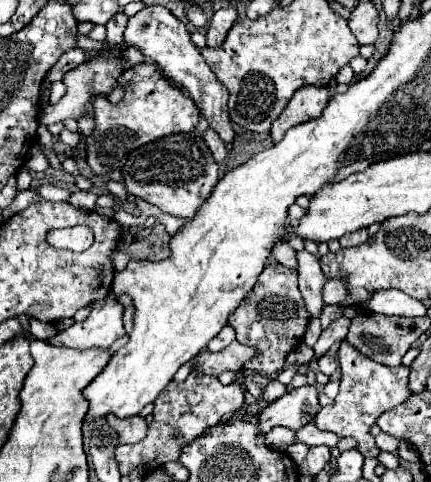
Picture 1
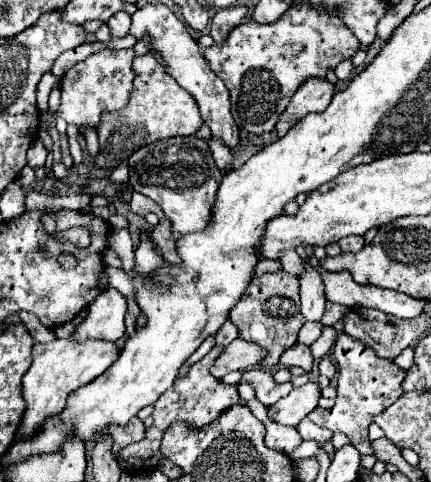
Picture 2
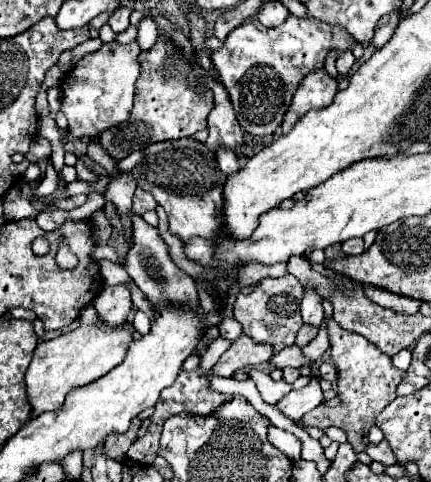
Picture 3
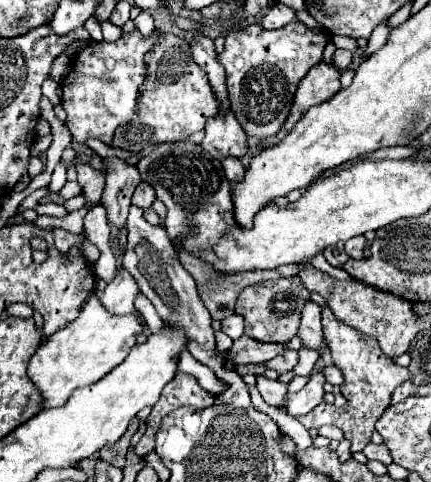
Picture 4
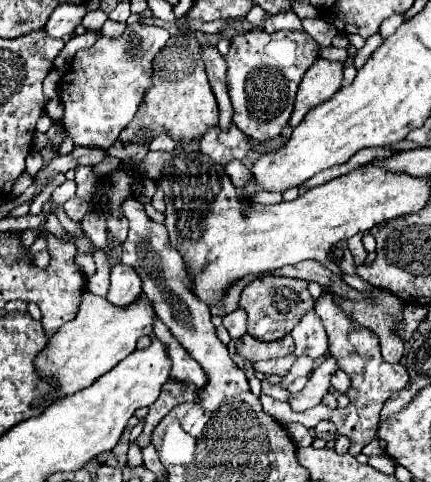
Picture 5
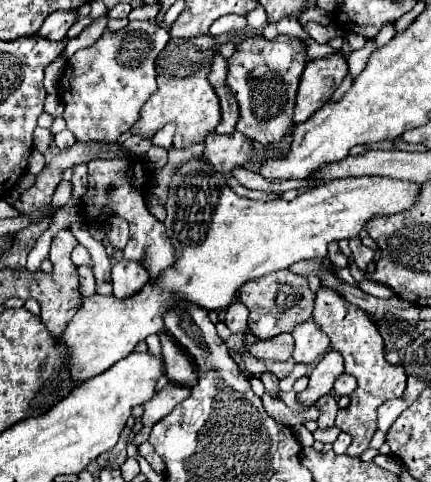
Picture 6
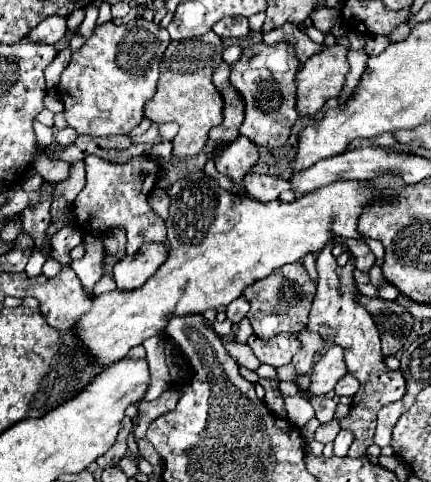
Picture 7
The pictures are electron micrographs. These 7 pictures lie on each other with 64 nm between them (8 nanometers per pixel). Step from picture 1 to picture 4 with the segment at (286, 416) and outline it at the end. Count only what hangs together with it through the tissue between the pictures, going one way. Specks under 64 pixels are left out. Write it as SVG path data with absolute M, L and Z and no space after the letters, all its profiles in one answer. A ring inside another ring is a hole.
M318 372L318 374L312 374L308 384L300 390L300 392L288 392L286 398L284 398L284 410L290 414L290 416L304 416L308 414L310 410L314 410L320 402L322 402L322 396L324 396L324 376Z

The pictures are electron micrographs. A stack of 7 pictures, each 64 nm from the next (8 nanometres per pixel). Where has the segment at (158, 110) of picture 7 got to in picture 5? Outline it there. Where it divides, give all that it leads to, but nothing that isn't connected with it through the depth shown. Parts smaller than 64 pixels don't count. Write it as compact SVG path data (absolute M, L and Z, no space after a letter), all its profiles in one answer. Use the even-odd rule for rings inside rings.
M170 36L168 44L152 60L152 88L144 94L142 106L132 124L120 132L120 142L148 144L150 138L170 134L172 140L192 142L204 136L206 128L218 124L218 104L206 78L204 62L200 58L200 42L190 36Z

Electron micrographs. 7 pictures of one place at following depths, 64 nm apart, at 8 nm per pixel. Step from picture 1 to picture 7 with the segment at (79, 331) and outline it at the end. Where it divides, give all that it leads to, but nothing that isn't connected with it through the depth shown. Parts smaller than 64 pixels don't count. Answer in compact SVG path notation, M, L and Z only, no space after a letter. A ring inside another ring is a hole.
M144 244L136 256L126 256L116 262L112 278L118 290L136 290L140 288L166 260L168 252L162 244Z

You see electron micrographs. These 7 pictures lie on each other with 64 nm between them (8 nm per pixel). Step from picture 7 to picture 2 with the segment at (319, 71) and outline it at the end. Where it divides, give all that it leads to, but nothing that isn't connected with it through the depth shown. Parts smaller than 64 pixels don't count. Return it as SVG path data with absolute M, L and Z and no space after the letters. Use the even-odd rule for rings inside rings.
M310 78L292 96L288 108L282 112L276 124L276 136L282 138L298 120L310 112L324 112L334 96L334 86L328 80Z

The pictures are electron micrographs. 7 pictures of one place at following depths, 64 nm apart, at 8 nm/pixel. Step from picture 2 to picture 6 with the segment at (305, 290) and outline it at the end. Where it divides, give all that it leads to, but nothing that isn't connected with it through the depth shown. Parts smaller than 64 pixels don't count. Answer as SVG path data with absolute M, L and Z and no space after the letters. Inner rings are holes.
M310 318L304 324L296 326L292 330L292 336L296 340L294 354L292 354L296 362L312 364L314 360L318 360L318 356L326 354L328 348L330 348L328 336L320 330L320 326L314 322L314 318Z

